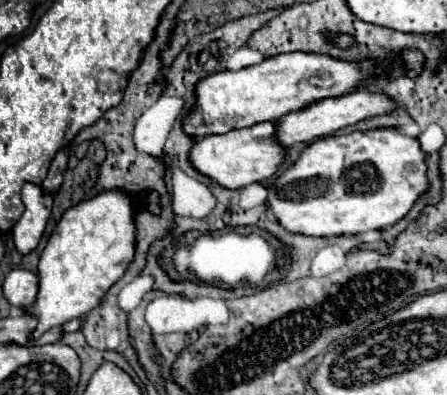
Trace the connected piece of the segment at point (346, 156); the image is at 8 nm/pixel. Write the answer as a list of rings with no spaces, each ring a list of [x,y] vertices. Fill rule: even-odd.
[[[381,127],[313,141],[295,161],[295,165],[287,169],[269,189],[267,205],[273,209],[277,221],[291,233],[315,237],[357,235],[371,229],[385,229],[389,225],[395,225],[415,207],[417,199],[427,189],[427,153],[423,153],[417,137],[409,137],[397,127]]]

